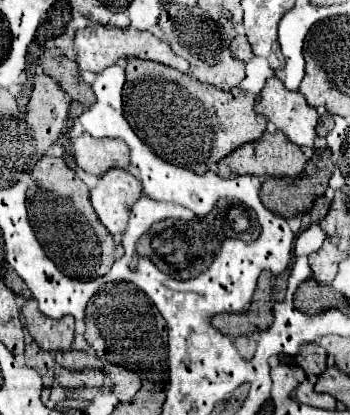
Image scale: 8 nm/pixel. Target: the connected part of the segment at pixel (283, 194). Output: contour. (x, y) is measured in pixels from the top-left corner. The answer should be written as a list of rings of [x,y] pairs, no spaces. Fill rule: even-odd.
[[[315,148],[313,158],[307,162],[305,170],[295,176],[295,178],[265,178],[259,190],[259,198],[263,202],[265,208],[269,208],[271,212],[279,214],[279,216],[295,216],[301,214],[305,210],[311,208],[311,202],[321,196],[327,188],[327,182],[331,178],[331,170],[333,170],[333,162],[331,162],[331,150],[329,148]],[[325,150],[325,154],[323,154]]]

